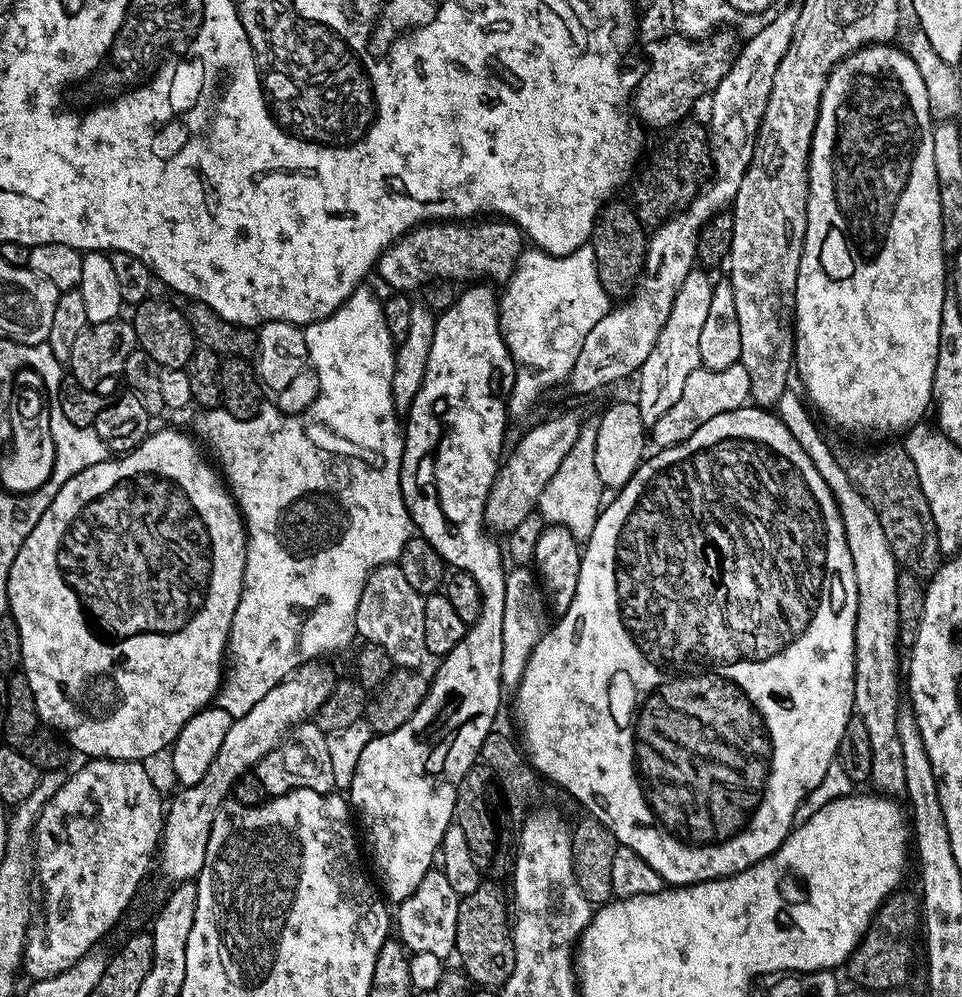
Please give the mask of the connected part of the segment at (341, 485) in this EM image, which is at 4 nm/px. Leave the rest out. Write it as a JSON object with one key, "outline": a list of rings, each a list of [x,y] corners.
{"outline":[[[368,286],[356,288],[354,294],[350,294],[350,298],[342,307],[334,310],[326,318],[315,320],[307,325],[304,328],[304,337],[308,343],[310,368],[316,371],[316,384],[320,389],[317,390],[312,405],[301,416],[283,416],[280,412],[264,410],[253,416],[251,420],[238,420],[230,419],[223,407],[219,407],[201,411],[199,413],[201,416],[196,420],[197,433],[195,432],[195,435],[201,441],[204,439],[208,443],[209,450],[216,455],[215,463],[227,483],[228,491],[236,499],[236,505],[240,507],[240,514],[244,518],[244,530],[248,533],[242,594],[238,602],[238,610],[234,610],[234,622],[230,626],[228,635],[227,655],[230,657],[230,663],[226,668],[226,679],[221,683],[214,701],[215,707],[228,711],[233,718],[246,715],[256,702],[261,702],[270,690],[292,675],[299,666],[322,657],[320,655],[323,652],[344,648],[352,639],[354,641],[357,639],[358,598],[362,598],[362,590],[369,574],[378,566],[399,561],[402,546],[406,546],[406,542],[414,535],[412,519],[406,510],[406,502],[402,498],[400,489],[400,463],[404,457],[404,433],[402,420],[396,411],[392,397],[394,358],[396,357],[394,338],[384,321],[384,306],[381,297],[376,297]]]}

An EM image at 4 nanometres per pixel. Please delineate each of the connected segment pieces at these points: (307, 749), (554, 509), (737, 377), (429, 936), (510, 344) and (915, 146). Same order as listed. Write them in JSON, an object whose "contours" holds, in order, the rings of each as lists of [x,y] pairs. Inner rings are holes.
{"contours":[[[[307,722],[293,728],[283,743],[257,762],[254,773],[262,780],[269,797],[285,796],[295,788],[326,793],[331,793],[336,788],[334,769],[330,767],[328,736],[315,722]]],[[[581,427],[580,437],[574,442],[566,458],[562,459],[557,473],[550,478],[549,484],[542,490],[538,503],[538,512],[548,519],[549,525],[570,530],[581,542],[587,541],[588,535],[594,530],[596,520],[600,516],[602,501],[606,496],[606,489],[598,478],[598,470],[594,470],[595,441],[595,427]]],[[[742,365],[726,366],[726,370],[698,367],[694,370],[694,374],[690,374],[690,378],[686,378],[686,386],[678,402],[674,402],[674,406],[670,406],[670,410],[666,410],[666,414],[662,414],[658,422],[650,425],[651,443],[653,440],[657,449],[673,448],[686,438],[690,438],[690,434],[694,434],[698,426],[710,422],[710,418],[718,418],[718,414],[726,414],[745,407],[751,394],[750,374],[746,374]]],[[[432,867],[422,878],[418,890],[410,898],[399,901],[394,912],[394,928],[400,931],[400,940],[408,947],[409,953],[434,954],[441,958],[451,957],[456,950],[456,931],[458,930],[458,906],[461,897],[450,886],[446,874],[439,867]]],[[[529,247],[520,253],[506,287],[499,297],[498,311],[500,336],[516,361],[512,395],[506,401],[509,413],[516,414],[526,411],[552,380],[563,381],[569,376],[586,334],[608,313],[610,297],[598,282],[594,254],[584,248],[568,256],[551,256]]],[[[887,43],[887,44],[869,44],[869,45],[868,45],[868,47],[866,47],[866,48],[859,48],[859,49],[858,49],[858,50],[857,50],[857,52],[851,52],[851,54],[850,54],[850,55],[849,55],[849,56],[848,56],[848,57],[847,57],[847,58],[845,58],[845,60],[841,60],[841,61],[840,61],[840,63],[839,63],[839,64],[837,64],[837,65],[836,65],[836,67],[835,67],[835,68],[833,68],[833,69],[832,69],[832,73],[830,73],[830,74],[829,74],[829,75],[828,75],[828,81],[827,81],[827,82],[826,82],[826,86],[825,86],[825,87],[824,87],[824,89],[823,89],[823,90],[822,90],[822,94],[821,94],[821,95],[820,95],[820,109],[819,109],[819,110],[818,110],[818,122],[817,122],[817,123],[816,123],[816,125],[815,125],[815,126],[814,126],[814,134],[813,134],[813,135],[812,135],[812,145],[811,145],[811,146],[810,146],[810,150],[809,150],[809,151],[808,151],[808,201],[807,201],[807,202],[806,202],[806,234],[805,234],[805,235],[804,235],[804,245],[803,245],[803,246],[802,246],[802,258],[801,258],[801,259],[800,259],[800,265],[799,265],[799,266],[798,266],[798,278],[797,278],[797,279],[796,279],[796,294],[795,294],[795,297],[794,297],[794,339],[795,339],[795,341],[796,341],[796,355],[795,355],[795,357],[794,357],[794,372],[795,372],[795,375],[796,375],[796,376],[797,376],[797,377],[798,377],[798,376],[799,376],[799,375],[800,375],[800,380],[801,380],[801,382],[802,382],[802,383],[804,383],[804,388],[803,388],[803,387],[802,387],[802,392],[803,392],[803,395],[804,395],[804,396],[805,396],[805,397],[806,397],[806,400],[807,400],[807,403],[808,403],[808,404],[809,404],[809,405],[811,405],[811,407],[812,407],[812,408],[813,408],[813,409],[815,409],[815,411],[816,411],[816,412],[817,412],[817,413],[819,413],[819,412],[818,412],[818,411],[820,411],[820,412],[821,412],[821,414],[822,414],[822,415],[824,415],[824,416],[825,416],[825,418],[826,418],[826,419],[828,419],[828,420],[829,420],[829,422],[830,422],[830,423],[832,423],[832,424],[833,424],[833,426],[834,426],[834,427],[836,427],[836,428],[841,428],[841,430],[842,430],[842,431],[844,431],[844,432],[853,432],[853,434],[854,434],[854,435],[856,435],[856,436],[884,436],[884,437],[880,437],[880,438],[888,438],[888,437],[891,437],[891,436],[888,436],[888,435],[890,435],[890,434],[891,434],[891,432],[900,432],[900,433],[899,433],[899,434],[904,434],[904,433],[907,433],[907,431],[908,431],[908,429],[909,429],[909,428],[912,428],[912,427],[913,427],[913,426],[915,426],[915,424],[919,424],[919,423],[921,423],[921,421],[923,421],[923,420],[924,420],[924,419],[925,419],[925,416],[924,416],[924,411],[926,411],[926,410],[927,410],[927,408],[928,408],[928,411],[929,411],[929,408],[930,408],[930,405],[931,405],[931,404],[932,404],[932,403],[933,403],[933,399],[932,399],[932,387],[933,387],[933,386],[934,386],[934,366],[935,366],[935,365],[936,365],[936,363],[937,363],[937,362],[938,362],[938,346],[939,346],[939,345],[940,345],[940,327],[941,327],[941,326],[942,326],[942,306],[943,306],[943,305],[944,305],[944,301],[945,301],[945,299],[946,299],[946,293],[944,293],[944,284],[945,284],[945,288],[946,288],[946,253],[945,253],[945,250],[944,250],[944,243],[943,243],[943,242],[942,242],[942,206],[941,206],[941,205],[940,205],[940,191],[939,191],[939,190],[938,190],[938,174],[937,174],[937,173],[936,173],[936,171],[935,171],[935,170],[934,170],[934,134],[933,134],[933,133],[932,133],[932,130],[933,130],[933,127],[934,127],[934,121],[933,121],[933,119],[932,119],[932,115],[931,115],[931,114],[930,114],[930,102],[929,102],[929,101],[928,101],[928,99],[927,99],[927,98],[926,98],[926,82],[922,82],[922,74],[918,74],[918,66],[914,66],[914,62],[913,62],[913,61],[912,61],[912,60],[911,60],[911,59],[910,59],[910,58],[909,58],[909,57],[908,57],[908,56],[907,56],[907,55],[906,55],[906,54],[905,54],[905,53],[904,53],[904,51],[903,51],[903,50],[902,50],[902,49],[901,49],[901,48],[899,48],[899,47],[898,47],[898,46],[893,46],[893,45],[892,45],[892,44],[891,44],[891,43]]]]}

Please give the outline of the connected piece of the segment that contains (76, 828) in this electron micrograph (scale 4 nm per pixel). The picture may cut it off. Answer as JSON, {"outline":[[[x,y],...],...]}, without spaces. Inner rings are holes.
{"outline":[[[92,758],[87,761],[85,768],[77,770],[73,776],[69,775],[64,784],[46,802],[46,806],[41,810],[36,818],[36,827],[32,834],[32,844],[34,845],[34,876],[40,879],[40,884],[44,887],[44,925],[41,928],[33,927],[29,931],[28,938],[24,942],[24,955],[22,957],[23,971],[28,971],[33,981],[54,978],[55,975],[62,974],[68,970],[72,964],[78,962],[84,956],[95,949],[96,943],[115,926],[120,920],[120,915],[128,908],[128,903],[136,896],[136,891],[140,888],[140,883],[144,880],[144,875],[148,872],[148,867],[153,867],[154,853],[161,842],[161,832],[164,828],[165,801],[160,801],[160,792],[156,789],[156,784],[152,781],[150,773],[144,769],[143,763],[134,760],[106,760],[103,758]]]}

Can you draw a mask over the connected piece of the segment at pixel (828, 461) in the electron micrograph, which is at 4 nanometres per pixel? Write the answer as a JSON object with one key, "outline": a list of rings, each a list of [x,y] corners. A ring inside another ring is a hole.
{"outline":[[[789,390],[774,406],[775,415],[794,434],[798,446],[806,450],[806,458],[814,462],[814,470],[822,474],[822,482],[830,490],[840,511],[842,526],[846,534],[846,546],[854,562],[854,578],[858,586],[858,614],[854,622],[854,702],[855,715],[866,722],[870,733],[870,766],[872,767],[871,787],[877,793],[889,798],[905,795],[906,761],[902,756],[902,741],[898,734],[898,718],[902,711],[902,656],[896,653],[900,639],[900,597],[896,577],[898,565],[886,542],[886,530],[878,522],[878,514],[862,494],[846,478],[846,470],[834,458],[832,444],[824,441],[818,425],[812,421],[813,413],[802,399],[799,391]]]}

